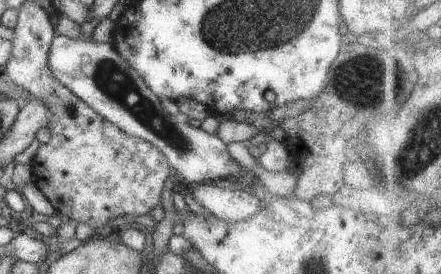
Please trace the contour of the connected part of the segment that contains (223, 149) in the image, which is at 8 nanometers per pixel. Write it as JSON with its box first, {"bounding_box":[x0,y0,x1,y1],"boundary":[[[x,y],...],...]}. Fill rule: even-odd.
{"bounding_box":[47,36,259,191],"boundary":[[[54,36],[47,59],[51,75],[82,99],[111,123],[133,137],[152,143],[163,152],[170,167],[174,167],[180,180],[188,187],[203,183],[222,183],[231,187],[239,185],[251,191],[259,184],[253,173],[249,173],[229,155],[228,144],[219,137],[201,128],[195,128],[185,118],[175,118],[161,105],[161,100],[143,83],[138,73],[117,53],[115,45],[79,41],[67,36]]]}

